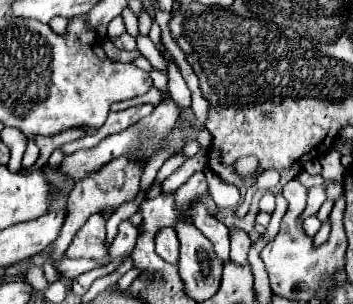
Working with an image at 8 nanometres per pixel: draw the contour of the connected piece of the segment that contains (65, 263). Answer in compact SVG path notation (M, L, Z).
M67 256L61 258L59 266L63 270L63 276L65 278L77 278L79 274L87 272L87 270L93 270L93 268L101 268L103 264L97 262L97 260L85 260L85 258L79 258L79 260L69 260Z

